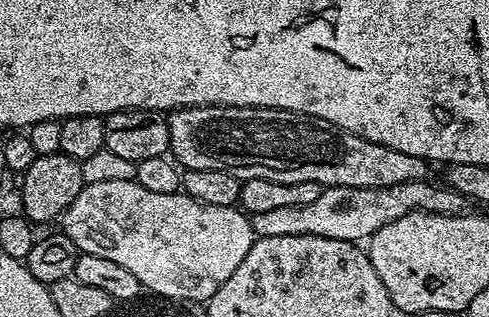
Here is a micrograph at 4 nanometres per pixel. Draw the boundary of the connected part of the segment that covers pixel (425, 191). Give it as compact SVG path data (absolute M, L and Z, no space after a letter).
M431 180L411 181L410 183L394 183L390 187L334 187L329 185L321 188L318 199L314 203L306 203L303 207L278 207L271 211L251 214L252 232L256 237L269 237L270 235L322 235L328 239L342 239L353 243L367 242L386 223L394 223L394 219L400 219L402 215L408 215L414 211L426 211L427 213L463 213L466 209L466 199L458 191L451 187L445 187L437 183L432 185Z

